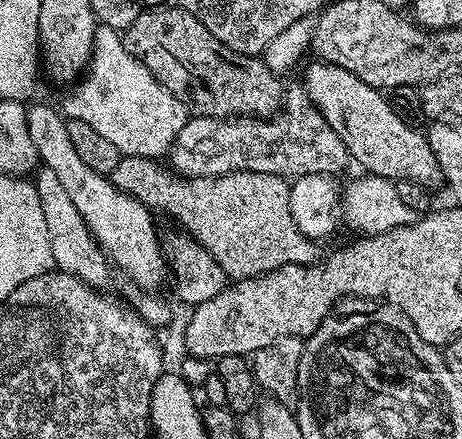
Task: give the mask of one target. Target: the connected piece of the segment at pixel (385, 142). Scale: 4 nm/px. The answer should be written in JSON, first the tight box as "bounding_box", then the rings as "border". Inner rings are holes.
{"bounding_box":[304,61,440,185],"border":[[[321,61],[307,62],[304,86],[316,109],[336,129],[336,137],[344,141],[351,160],[362,166],[363,172],[384,177],[391,181],[407,179],[423,185],[439,182],[440,172],[436,153],[432,153],[430,142],[418,127],[410,127],[392,109],[389,98],[379,88],[368,85],[340,69],[338,65]]]}

